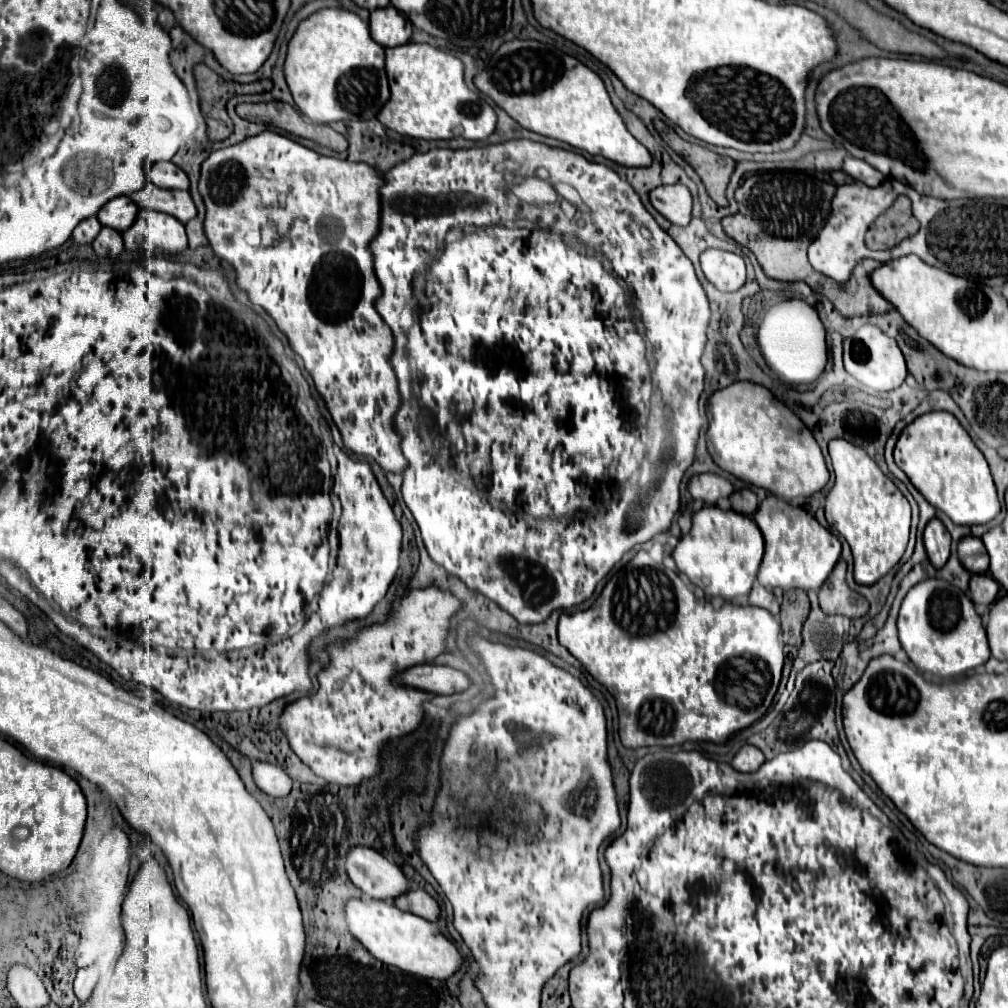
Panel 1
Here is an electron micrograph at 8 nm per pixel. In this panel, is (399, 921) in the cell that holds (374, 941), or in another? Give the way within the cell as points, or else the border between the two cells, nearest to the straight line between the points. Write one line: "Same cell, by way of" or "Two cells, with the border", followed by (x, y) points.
Same cell, by way of (376, 945)

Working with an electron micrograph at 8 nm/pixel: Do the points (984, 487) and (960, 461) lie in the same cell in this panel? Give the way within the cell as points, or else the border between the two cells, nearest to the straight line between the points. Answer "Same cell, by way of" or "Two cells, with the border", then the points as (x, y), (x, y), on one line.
Same cell, by way of (976, 478)

